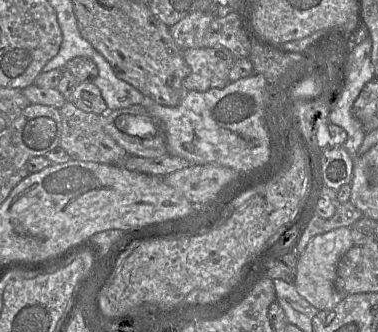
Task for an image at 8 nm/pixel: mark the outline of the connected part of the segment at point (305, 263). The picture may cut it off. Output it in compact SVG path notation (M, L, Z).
M339 227L313 237L299 257L296 266L295 288L318 310L331 310L345 297L336 290L334 281L339 260L353 246L350 228Z

